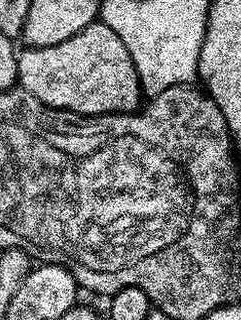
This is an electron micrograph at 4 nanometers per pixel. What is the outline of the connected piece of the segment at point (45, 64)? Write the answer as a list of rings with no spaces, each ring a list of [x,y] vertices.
[[[102,19],[89,23],[65,43],[53,47],[27,47],[20,52],[17,63],[18,88],[29,91],[54,109],[68,109],[96,117],[98,113],[133,113],[144,100],[143,85],[125,43]]]

